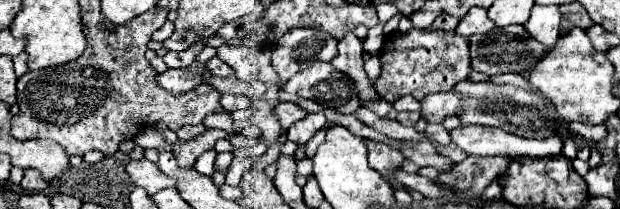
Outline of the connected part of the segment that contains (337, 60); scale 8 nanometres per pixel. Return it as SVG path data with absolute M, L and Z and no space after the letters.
M346 33L344 39L338 41L338 55L332 59L332 65L352 77L358 87L358 95L362 101L366 99L378 99L374 87L370 85L370 79L364 71L364 61L362 61L362 43L354 33Z

